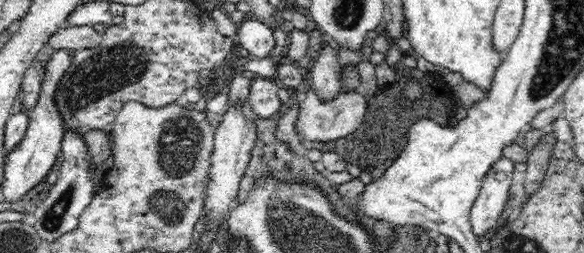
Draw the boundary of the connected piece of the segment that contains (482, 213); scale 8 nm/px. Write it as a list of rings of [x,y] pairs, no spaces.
[[[503,157],[494,162],[485,173],[480,193],[469,214],[471,228],[477,237],[496,228],[510,194],[509,188],[513,184],[513,165],[509,158]]]

